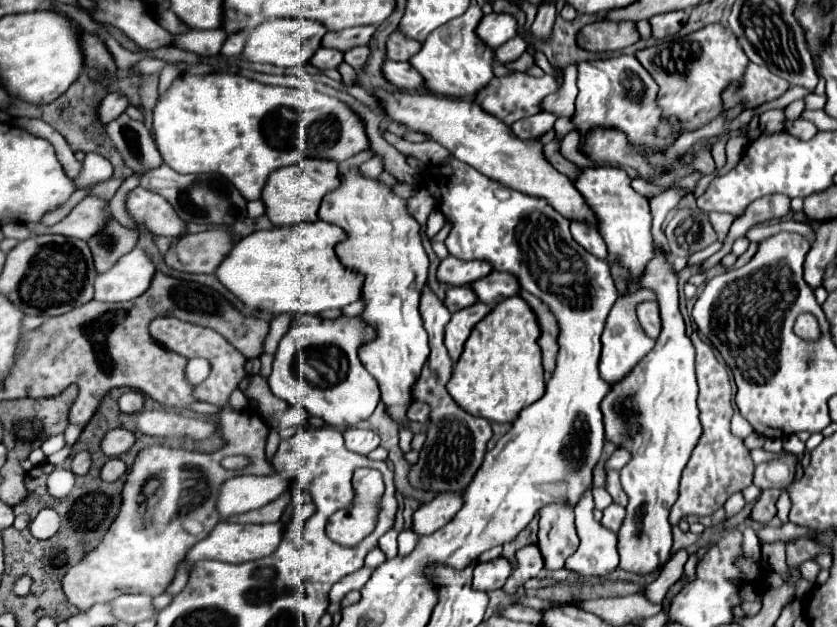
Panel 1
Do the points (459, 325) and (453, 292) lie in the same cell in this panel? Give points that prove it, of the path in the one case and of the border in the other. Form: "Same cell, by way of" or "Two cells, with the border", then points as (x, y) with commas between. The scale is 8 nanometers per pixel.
Two cells, with the border (451, 314), (461, 311), (462, 309), (464, 309), (464, 307), (469, 307), (470, 305), (476, 304), (477, 301)

